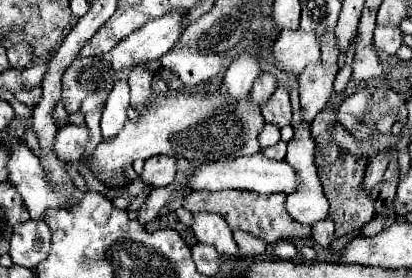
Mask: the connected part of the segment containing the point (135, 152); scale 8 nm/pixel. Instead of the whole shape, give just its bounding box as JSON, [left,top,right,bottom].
[87,91,265,181]

